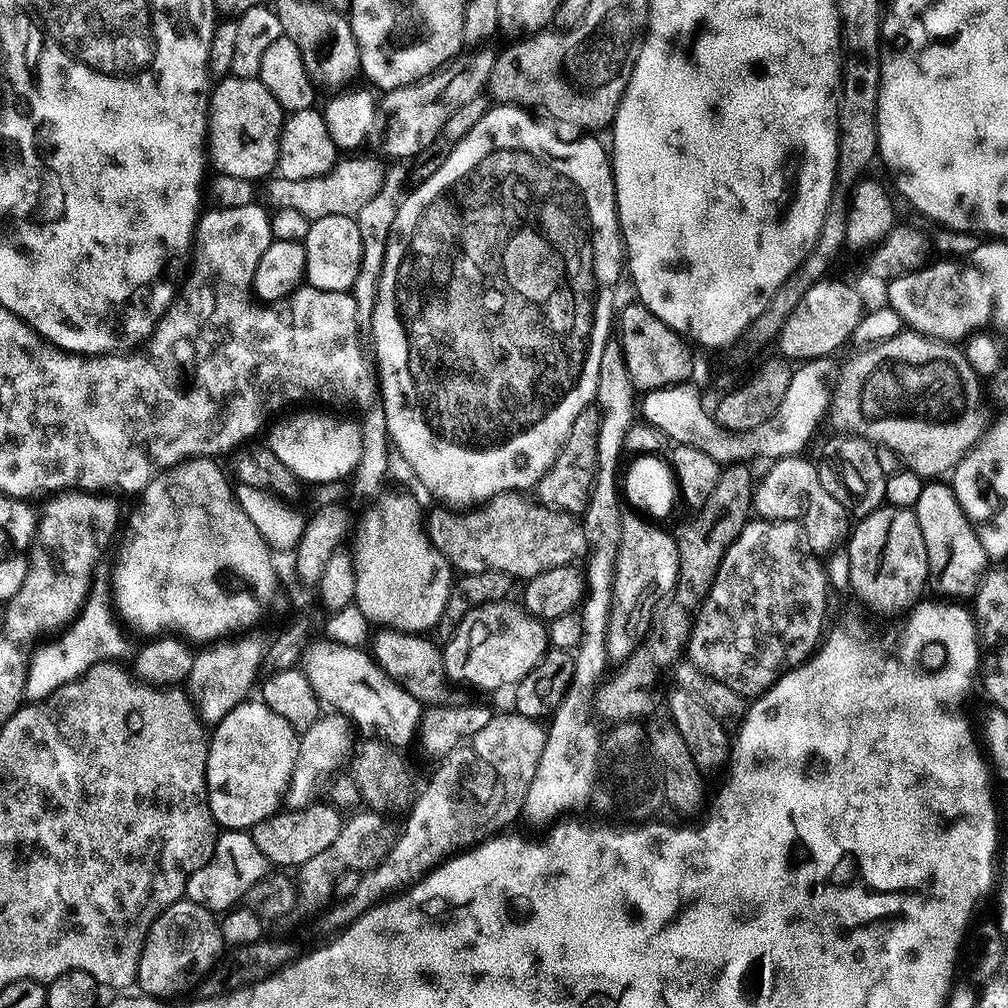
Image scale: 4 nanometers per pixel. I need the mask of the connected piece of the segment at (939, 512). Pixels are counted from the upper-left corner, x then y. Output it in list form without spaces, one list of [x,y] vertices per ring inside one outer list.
[[[925,483],[914,511],[918,526],[922,526],[922,539],[926,542],[928,579],[931,587],[936,587],[941,597],[951,598],[956,602],[967,601],[967,596],[968,599],[975,597],[982,578],[990,567],[990,559],[970,518],[963,512],[951,483]]]

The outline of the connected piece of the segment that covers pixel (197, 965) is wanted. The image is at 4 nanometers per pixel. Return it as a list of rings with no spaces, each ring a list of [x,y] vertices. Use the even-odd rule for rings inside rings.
[[[186,898],[174,902],[148,927],[148,937],[138,958],[136,984],[141,993],[153,998],[176,996],[183,988],[212,971],[226,945],[220,932],[221,921],[210,911]]]

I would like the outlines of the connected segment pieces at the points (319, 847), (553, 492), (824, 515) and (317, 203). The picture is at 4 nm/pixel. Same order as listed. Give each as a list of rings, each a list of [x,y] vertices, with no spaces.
[[[313,802],[305,808],[281,810],[251,828],[250,835],[254,838],[254,846],[258,846],[262,854],[266,854],[269,865],[279,866],[284,870],[295,869],[301,864],[310,862],[310,858],[326,850],[326,846],[330,846],[330,842],[338,838],[346,821],[345,817],[340,817],[340,812],[334,805],[320,803]]]
[[[589,406],[574,418],[574,426],[570,434],[564,439],[562,450],[558,458],[554,458],[550,470],[542,474],[542,478],[536,484],[534,496],[539,503],[548,508],[556,508],[560,512],[573,514],[583,513],[588,507],[588,499],[592,493],[592,483],[596,477],[596,435],[600,425],[600,409]]]
[[[803,455],[783,456],[777,459],[772,469],[765,474],[764,477],[759,477],[758,483],[755,485],[752,493],[752,510],[753,513],[761,520],[786,521],[799,525],[803,539],[806,541],[807,547],[813,553],[825,554],[831,553],[836,544],[845,539],[850,532],[850,513],[839,502],[838,498],[834,498],[834,494],[829,494],[826,491],[826,486],[822,486],[822,478],[820,477],[819,467],[815,463],[812,464]]]
[[[348,160],[337,163],[332,171],[318,179],[282,179],[279,176],[271,177],[267,181],[265,201],[269,207],[273,209],[290,209],[297,210],[304,214],[308,220],[314,221],[318,218],[324,218],[333,214],[346,214],[347,216],[355,216],[360,212],[374,194],[381,188],[383,180],[384,168],[370,160]]]

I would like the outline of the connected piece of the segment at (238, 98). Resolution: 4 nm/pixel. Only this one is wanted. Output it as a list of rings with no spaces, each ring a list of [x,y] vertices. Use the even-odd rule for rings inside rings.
[[[227,75],[219,81],[220,84],[211,89],[208,102],[208,139],[206,141],[206,156],[216,167],[215,171],[222,175],[232,175],[234,178],[248,179],[253,182],[263,181],[276,172],[278,158],[278,142],[280,131],[286,119],[286,113],[280,108],[270,90],[259,79],[238,78]]]

